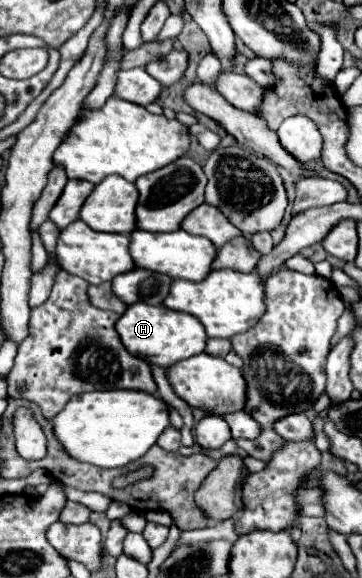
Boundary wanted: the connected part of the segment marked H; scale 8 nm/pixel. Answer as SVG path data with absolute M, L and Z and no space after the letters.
M145 302L131 304L125 310L125 314L117 322L117 332L121 336L121 342L133 356L155 362L163 368L179 362L179 360L191 358L195 354L201 354L205 350L205 342L207 342L207 332L203 328L203 324L197 318L193 318L191 314L183 314L183 312L171 310L167 306L151 306Z

